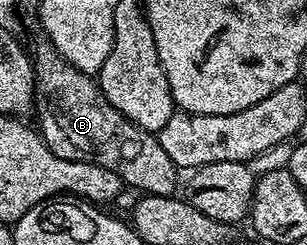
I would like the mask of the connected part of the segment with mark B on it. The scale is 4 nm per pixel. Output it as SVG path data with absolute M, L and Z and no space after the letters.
M39 35L32 45L29 45L29 56L35 67L35 100L37 102L37 113L39 109L38 132L43 142L57 155L66 161L88 161L90 165L105 167L105 171L113 171L122 179L124 186L140 189L138 192L153 197L169 197L176 192L175 176L177 170L175 165L165 155L165 147L161 147L158 136L141 127L137 127L105 95L99 90L98 80L90 73L77 71L77 67L70 65L53 47L53 43L46 36Z

